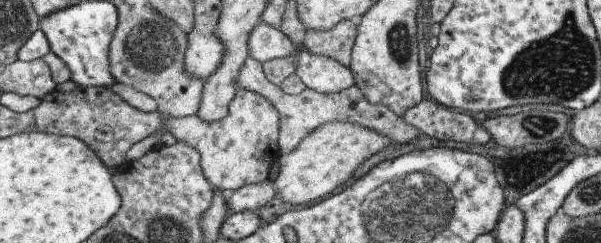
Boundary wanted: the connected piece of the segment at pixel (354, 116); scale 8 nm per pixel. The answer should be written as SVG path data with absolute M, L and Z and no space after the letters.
M250 57L244 59L244 63L238 69L238 75L234 77L234 87L238 90L258 93L276 109L279 117L278 127L278 153L286 155L294 151L296 146L310 131L330 122L349 122L362 125L366 129L376 131L378 135L386 135L391 143L410 143L417 141L418 131L405 123L401 117L395 115L388 107L384 105L372 105L366 99L362 99L362 93L358 87L351 86L336 94L320 94L312 89L305 88L300 94L287 95L281 92L278 86L272 85L264 73L262 73L261 64Z

